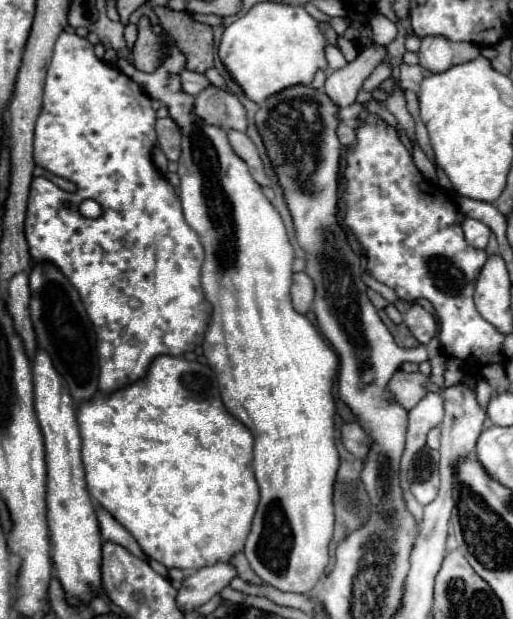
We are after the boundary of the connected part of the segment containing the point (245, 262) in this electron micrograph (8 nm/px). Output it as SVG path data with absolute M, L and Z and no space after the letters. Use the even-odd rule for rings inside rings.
M171 52L171 56L167 56L167 60L163 60L163 64L159 64L159 68L155 72L145 73L134 68L124 58L117 60L117 67L129 78L137 82L153 100L159 100L165 108L169 108L169 116L175 120L175 124L181 130L181 158L179 158L179 196L181 196L181 206L183 206L183 214L187 224L199 234L201 244L205 248L205 262L201 268L201 286L205 290L205 298L211 302L213 306L213 316L203 340L203 354L209 362L209 366L213 368L217 382L219 382L219 392L223 398L223 404L227 406L227 410L239 418L253 434L255 438L255 450L253 450L253 470L255 470L255 478L261 490L261 502L259 502L259 510L253 518L253 528L251 534L247 536L245 542L245 556L249 566L253 568L253 572L269 586L281 590L281 592L297 592L297 594L309 594L313 590L313 586L319 582L319 578L325 574L325 568L329 564L329 544L333 538L333 524L335 524L335 514L333 514L333 504L331 504L331 488L335 484L335 472L339 470L339 452L335 448L335 400L333 400L333 380L339 368L339 358L333 352L333 348L329 348L329 344L323 340L323 336L317 332L317 328L307 320L307 316L299 314L293 310L291 306L291 296L289 296L289 288L291 288L291 276L293 276L293 260L295 260L295 252L293 246L287 238L287 230L285 224L279 216L279 212L273 208L273 204L265 198L261 186L253 180L247 164L243 164L243 160L239 160L239 156L235 156L235 152L231 152L231 144L227 144L227 132L223 128L215 128L211 124L203 124L203 120L199 120L199 116L195 116L191 112L191 108L195 108L195 98L187 96L187 92L183 92L181 86L181 72L183 68L183 52Z

